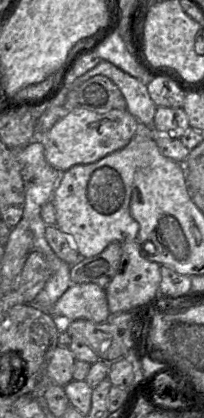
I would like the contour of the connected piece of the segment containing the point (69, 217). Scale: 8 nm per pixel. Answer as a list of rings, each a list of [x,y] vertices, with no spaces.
[[[139,123],[139,129],[126,147],[95,163],[75,165],[61,174],[50,202],[55,207],[56,226],[71,239],[81,258],[98,255],[112,242],[125,243],[136,240],[139,225],[131,216],[129,204],[135,173],[139,168],[148,165],[147,141],[151,139],[156,140],[153,126]]]

